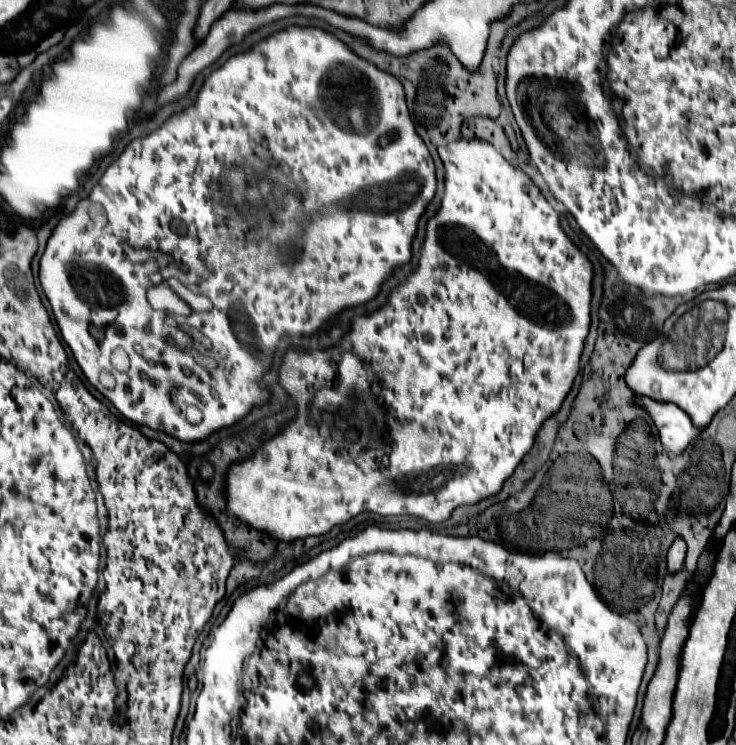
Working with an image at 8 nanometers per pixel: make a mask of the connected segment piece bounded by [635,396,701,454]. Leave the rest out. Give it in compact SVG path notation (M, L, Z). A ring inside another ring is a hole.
M643 396L635 398L635 402L651 416L653 424L659 430L659 440L663 448L671 454L683 454L691 440L701 432L691 424L691 418L679 406L653 402L651 398Z

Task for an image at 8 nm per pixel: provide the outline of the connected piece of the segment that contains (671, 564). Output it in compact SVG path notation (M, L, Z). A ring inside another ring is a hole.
M677 538L675 542L673 542L673 546L669 548L669 552L667 552L667 570L669 572L673 572L673 570L681 570L681 566L683 566L683 560L685 560L685 542L681 540L681 538Z

